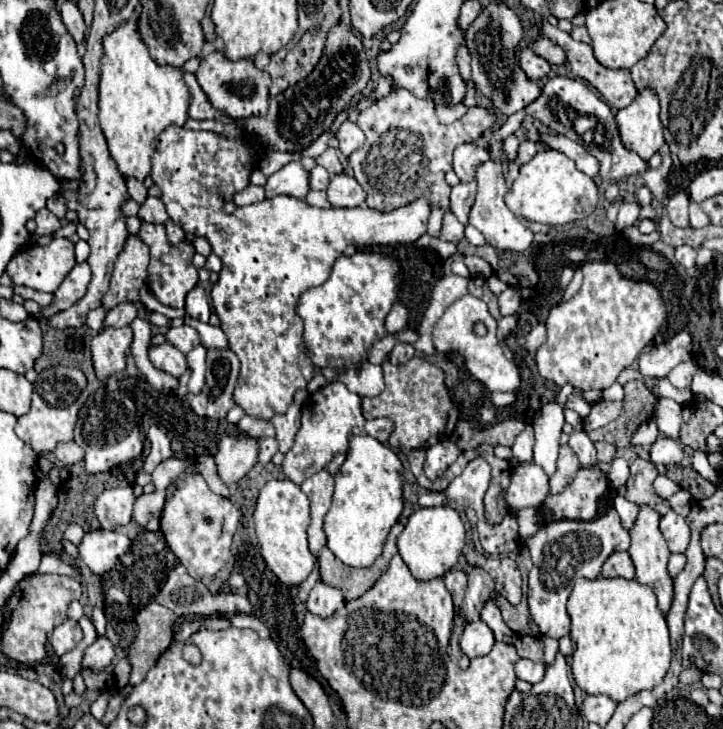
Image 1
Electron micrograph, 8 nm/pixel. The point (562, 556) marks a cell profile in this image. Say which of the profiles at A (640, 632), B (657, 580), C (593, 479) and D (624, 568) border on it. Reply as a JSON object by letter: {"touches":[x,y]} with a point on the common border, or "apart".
{"A":{"touches":[569,597]},"B":{"touches":[630,540]},"C":{"touches":[573,520]},"D":{"touches":[607,558]}}

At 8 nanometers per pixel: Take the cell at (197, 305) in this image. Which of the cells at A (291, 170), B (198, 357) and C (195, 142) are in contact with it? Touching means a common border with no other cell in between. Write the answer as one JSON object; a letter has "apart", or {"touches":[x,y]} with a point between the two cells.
{"A":"apart","B":"apart","C":{"touches":[209,300]}}

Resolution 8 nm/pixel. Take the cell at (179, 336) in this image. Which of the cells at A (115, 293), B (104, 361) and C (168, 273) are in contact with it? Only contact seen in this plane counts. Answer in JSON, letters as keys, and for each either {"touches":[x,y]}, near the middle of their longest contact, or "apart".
{"A":"apart","B":"apart","C":"apart"}

